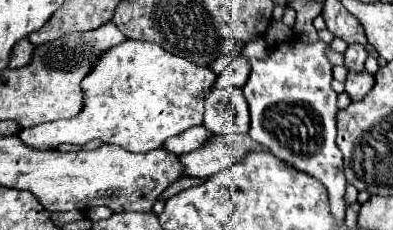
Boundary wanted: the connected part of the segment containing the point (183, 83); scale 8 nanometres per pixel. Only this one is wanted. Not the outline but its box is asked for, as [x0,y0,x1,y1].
[18,39,216,153]

